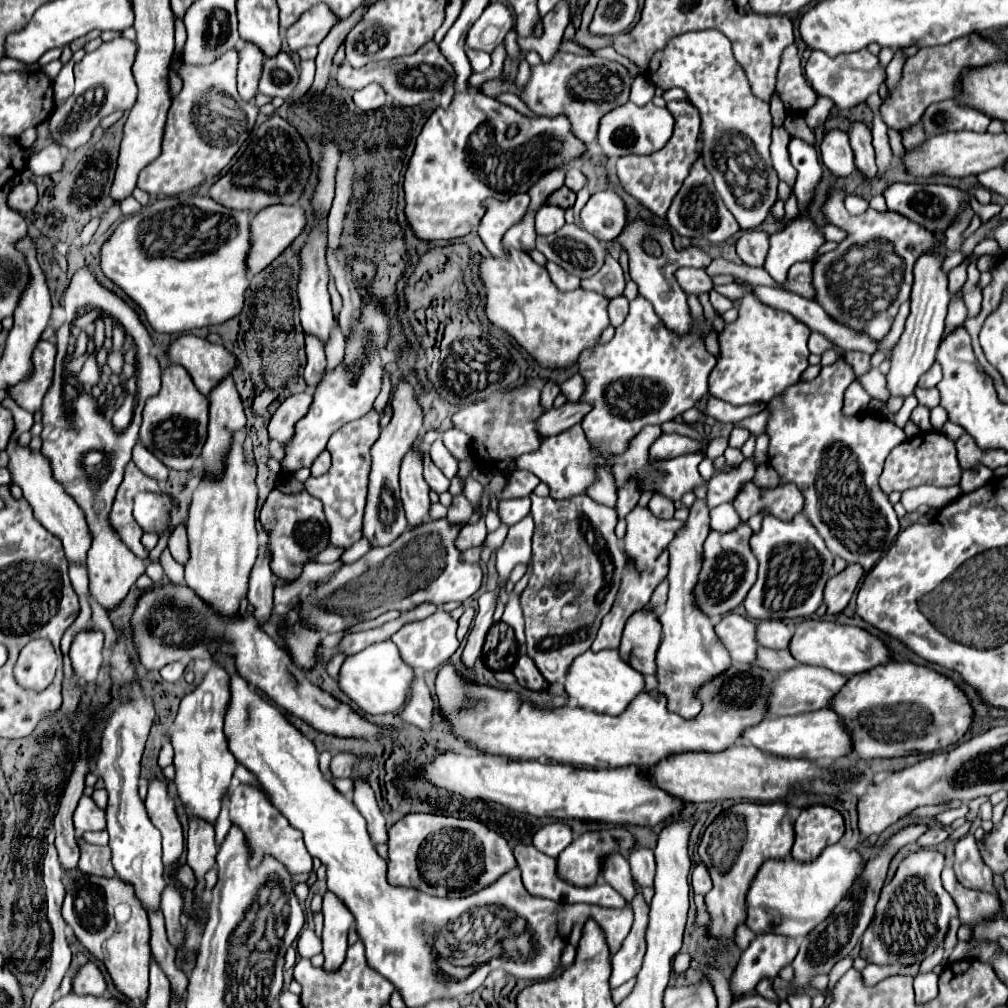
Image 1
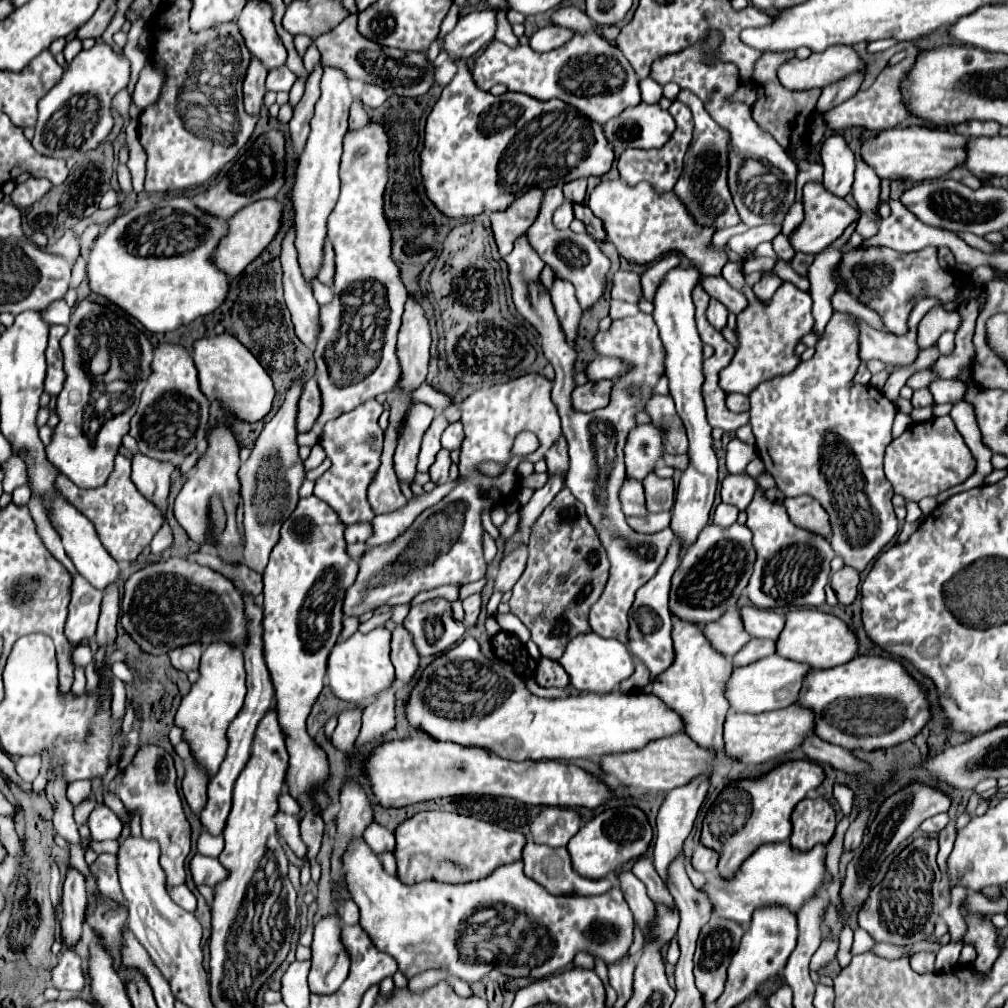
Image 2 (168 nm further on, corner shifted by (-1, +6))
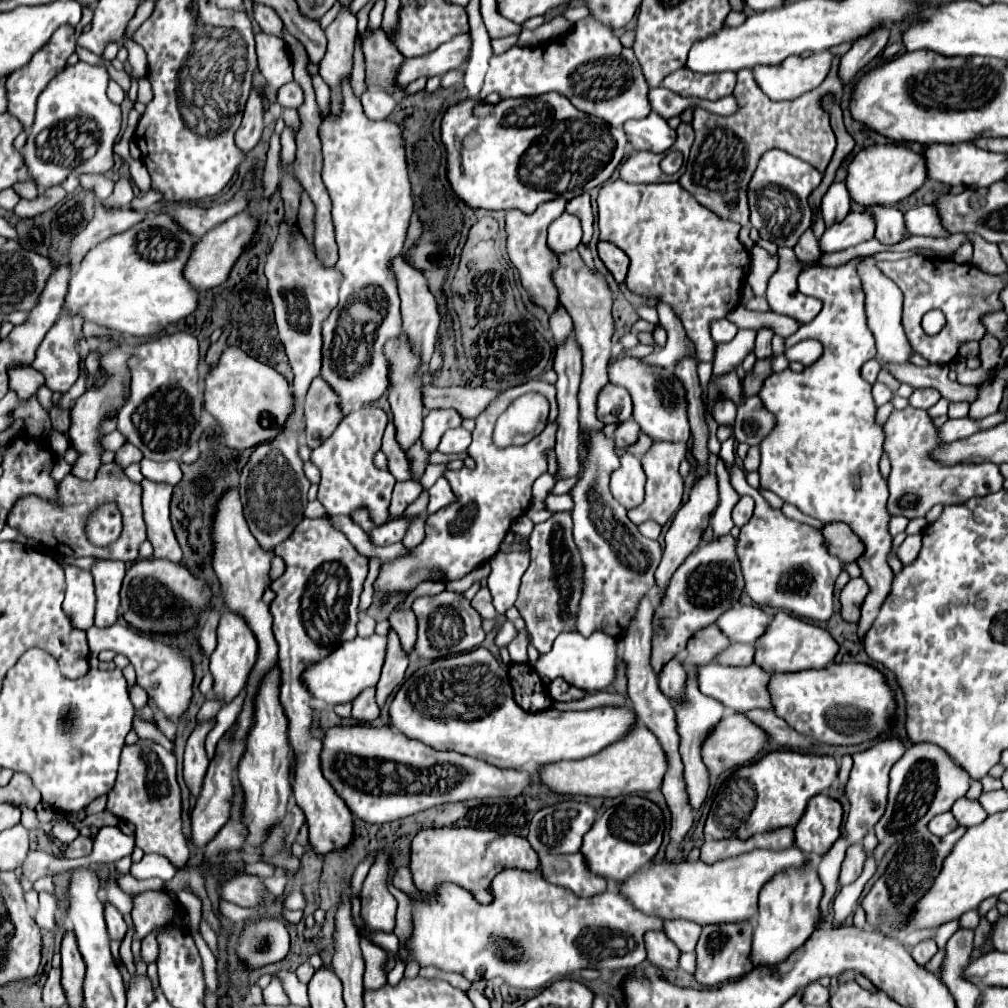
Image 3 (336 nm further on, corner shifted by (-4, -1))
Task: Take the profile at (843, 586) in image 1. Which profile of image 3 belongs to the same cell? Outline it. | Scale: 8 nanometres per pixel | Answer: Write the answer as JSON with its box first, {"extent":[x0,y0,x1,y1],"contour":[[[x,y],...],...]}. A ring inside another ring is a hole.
{"extent":[840,579,868,623],"contour":[[[850,579],[850,583],[842,589],[840,603],[842,603],[842,619],[848,623],[858,623],[860,621],[860,607],[862,601],[868,595],[868,583],[860,579]]]}

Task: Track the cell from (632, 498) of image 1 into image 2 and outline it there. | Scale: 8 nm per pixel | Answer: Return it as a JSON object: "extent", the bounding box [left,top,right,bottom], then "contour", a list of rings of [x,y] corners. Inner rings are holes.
{"extent":[625,424,663,480],"contour":[[[639,424],[631,432],[631,438],[625,446],[625,466],[627,476],[635,480],[643,480],[647,474],[651,474],[657,466],[657,462],[663,458],[663,430],[649,424]]]}

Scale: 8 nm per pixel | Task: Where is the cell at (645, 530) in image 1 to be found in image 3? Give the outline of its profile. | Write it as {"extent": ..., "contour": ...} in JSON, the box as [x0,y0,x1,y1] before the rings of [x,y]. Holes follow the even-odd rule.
{"extent":[610,453,646,509],"contour":[[[624,453],[620,457],[620,467],[610,475],[610,493],[620,505],[626,509],[634,509],[634,505],[642,503],[644,497],[644,481],[646,475],[642,471],[640,459]]]}

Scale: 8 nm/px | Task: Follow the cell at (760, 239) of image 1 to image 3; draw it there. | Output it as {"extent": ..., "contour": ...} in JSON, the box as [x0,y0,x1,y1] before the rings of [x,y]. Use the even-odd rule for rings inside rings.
{"extent":[754,329,774,359],"contour":[[[760,329],[760,331],[758,331],[756,347],[754,347],[756,359],[768,359],[768,357],[772,357],[772,345],[770,345],[772,335],[774,335],[774,333],[770,333],[768,329]]]}

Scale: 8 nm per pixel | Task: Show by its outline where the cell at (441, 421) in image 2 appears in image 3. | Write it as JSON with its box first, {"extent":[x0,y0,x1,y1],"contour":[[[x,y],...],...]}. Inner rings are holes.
{"extent":[422,409,462,451],"contour":[[[432,409],[424,417],[424,431],[422,431],[422,441],[426,449],[436,451],[438,441],[442,439],[442,433],[452,427],[462,425],[462,415],[456,409]]]}

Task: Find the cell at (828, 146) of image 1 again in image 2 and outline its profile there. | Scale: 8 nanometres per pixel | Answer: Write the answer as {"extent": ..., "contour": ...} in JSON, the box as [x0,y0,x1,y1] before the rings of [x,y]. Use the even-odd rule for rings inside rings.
{"extent":[821,134,855,198],"contour":[[[839,134],[829,136],[821,146],[821,162],[825,168],[823,186],[839,198],[845,198],[851,192],[855,172],[855,154],[851,152],[847,140]]]}

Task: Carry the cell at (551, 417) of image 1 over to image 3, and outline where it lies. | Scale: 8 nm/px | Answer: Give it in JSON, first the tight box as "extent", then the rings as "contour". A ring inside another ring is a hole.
{"extent":[598,385,632,423],"contour":[[[606,385],[598,397],[598,419],[602,423],[618,423],[632,417],[632,399],[624,387]]]}

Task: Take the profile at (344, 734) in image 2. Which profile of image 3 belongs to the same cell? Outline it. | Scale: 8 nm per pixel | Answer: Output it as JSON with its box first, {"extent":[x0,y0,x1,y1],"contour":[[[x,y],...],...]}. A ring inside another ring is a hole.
{"extent":[352,687,380,723],"contour":[[[368,687],[354,699],[352,717],[360,723],[368,723],[368,721],[376,719],[378,713],[380,713],[380,707],[376,703],[376,687]]]}

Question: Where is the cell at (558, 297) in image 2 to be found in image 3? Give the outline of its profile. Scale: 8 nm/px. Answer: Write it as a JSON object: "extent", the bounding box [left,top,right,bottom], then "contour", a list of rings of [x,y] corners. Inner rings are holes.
{"extent":[554,335,582,479],"contour":[[[574,335],[558,347],[554,357],[554,371],[558,373],[556,389],[558,389],[558,417],[556,417],[556,455],[558,455],[558,475],[562,479],[566,477],[578,477],[578,387],[582,377],[582,353],[574,341]]]}

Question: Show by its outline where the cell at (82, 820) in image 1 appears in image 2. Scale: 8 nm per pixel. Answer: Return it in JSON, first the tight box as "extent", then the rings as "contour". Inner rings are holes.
{"extent":[89,804,123,840],"contour":[[[101,804],[89,816],[89,830],[93,840],[117,840],[121,836],[123,824],[113,810]]]}

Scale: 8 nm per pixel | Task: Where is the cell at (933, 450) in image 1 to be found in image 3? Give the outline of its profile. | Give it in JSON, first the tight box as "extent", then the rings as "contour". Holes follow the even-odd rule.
{"extent":[884,409,1004,519],"contour":[[[902,409],[892,411],[884,423],[884,453],[890,459],[892,471],[888,477],[888,503],[886,509],[890,515],[902,515],[908,519],[924,517],[934,505],[956,505],[972,497],[982,497],[1002,489],[1004,477],[994,463],[958,463],[954,467],[940,465],[928,457],[932,449],[942,445],[936,437],[936,427],[928,411],[920,409]]]}

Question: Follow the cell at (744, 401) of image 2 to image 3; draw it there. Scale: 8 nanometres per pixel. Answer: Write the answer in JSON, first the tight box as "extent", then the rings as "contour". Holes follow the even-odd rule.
{"extent":[734,395,776,445],"contour":[[[752,395],[738,407],[734,437],[738,443],[760,445],[762,437],[768,437],[776,427],[776,417],[764,407],[758,395]]]}

